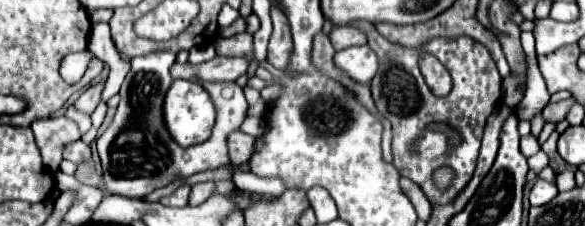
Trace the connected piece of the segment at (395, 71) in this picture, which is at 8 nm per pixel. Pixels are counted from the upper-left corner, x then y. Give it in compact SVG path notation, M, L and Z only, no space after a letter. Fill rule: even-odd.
M351 23L351 25L357 25L367 33L369 47L379 57L379 69L371 81L371 93L373 93L377 111L383 117L387 117L393 125L393 165L395 169L403 177L409 177L411 181L415 181L425 191L431 203L445 205L453 201L455 195L473 177L485 121L497 107L497 101L501 99L501 75L497 71L497 65L491 53L485 49L485 45L477 43L471 37L457 37L457 39L438 37L423 45L422 51L437 57L447 67L447 71L453 75L451 93L447 97L435 97L433 93L429 93L429 87L419 71L419 65L417 65L419 53L415 49L401 47L401 45L387 41L369 23ZM439 121L453 127L461 135L465 145L459 145L453 151L447 151L447 141L443 133L425 131L429 123L439 123ZM413 143L415 143L415 153L411 153ZM441 167L449 167L455 173L453 183L445 191L437 189L433 183L433 173Z

